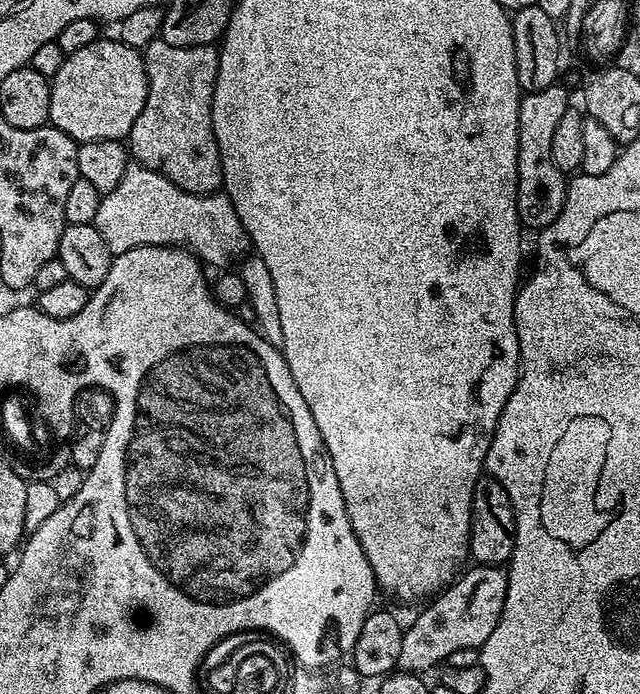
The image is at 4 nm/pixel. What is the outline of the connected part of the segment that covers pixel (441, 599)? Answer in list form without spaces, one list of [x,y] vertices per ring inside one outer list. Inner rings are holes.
[[[479,564],[465,571],[459,578],[453,579],[431,601],[429,608],[424,608],[416,616],[416,621],[404,629],[402,654],[398,654],[396,668],[401,672],[428,674],[435,664],[443,665],[454,654],[454,650],[481,648],[490,638],[502,606],[508,593],[508,574],[503,567],[495,564]],[[465,575],[465,576],[464,576]],[[464,576],[464,577],[463,577]],[[461,579],[461,580],[460,580]]]

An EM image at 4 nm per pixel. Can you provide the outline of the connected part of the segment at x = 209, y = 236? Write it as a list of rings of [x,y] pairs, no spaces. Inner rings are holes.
[[[135,162],[129,163],[128,169],[122,174],[122,182],[118,182],[118,186],[114,186],[114,190],[103,193],[98,206],[95,226],[102,234],[102,238],[106,238],[106,246],[110,246],[110,250],[114,254],[134,250],[138,246],[171,244],[191,252],[197,260],[205,265],[213,264],[216,270],[231,265],[228,264],[231,260],[239,261],[250,248],[248,231],[242,226],[228,195],[199,196],[193,192],[187,192],[166,179],[161,172],[155,172]]]

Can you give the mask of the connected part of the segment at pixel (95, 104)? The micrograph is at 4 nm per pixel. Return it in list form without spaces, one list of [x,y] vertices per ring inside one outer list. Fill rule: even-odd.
[[[98,38],[82,50],[65,55],[58,74],[50,78],[51,127],[62,130],[80,144],[91,140],[123,141],[132,132],[142,106],[146,106],[148,79],[144,57],[137,49],[126,46],[119,38]]]

